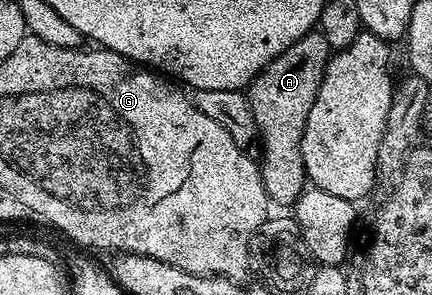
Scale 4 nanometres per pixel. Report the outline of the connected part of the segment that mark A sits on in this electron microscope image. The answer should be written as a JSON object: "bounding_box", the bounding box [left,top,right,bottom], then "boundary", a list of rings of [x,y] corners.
{"bounding_box":[245,32,332,207],"boundary":[[[321,32],[306,34],[292,44],[280,56],[276,56],[251,80],[245,91],[250,102],[252,116],[258,125],[258,138],[262,142],[260,169],[267,199],[278,206],[293,207],[302,191],[307,189],[308,179],[302,163],[302,137],[304,124],[308,124],[308,112],[320,92],[326,65],[332,51]]]}

